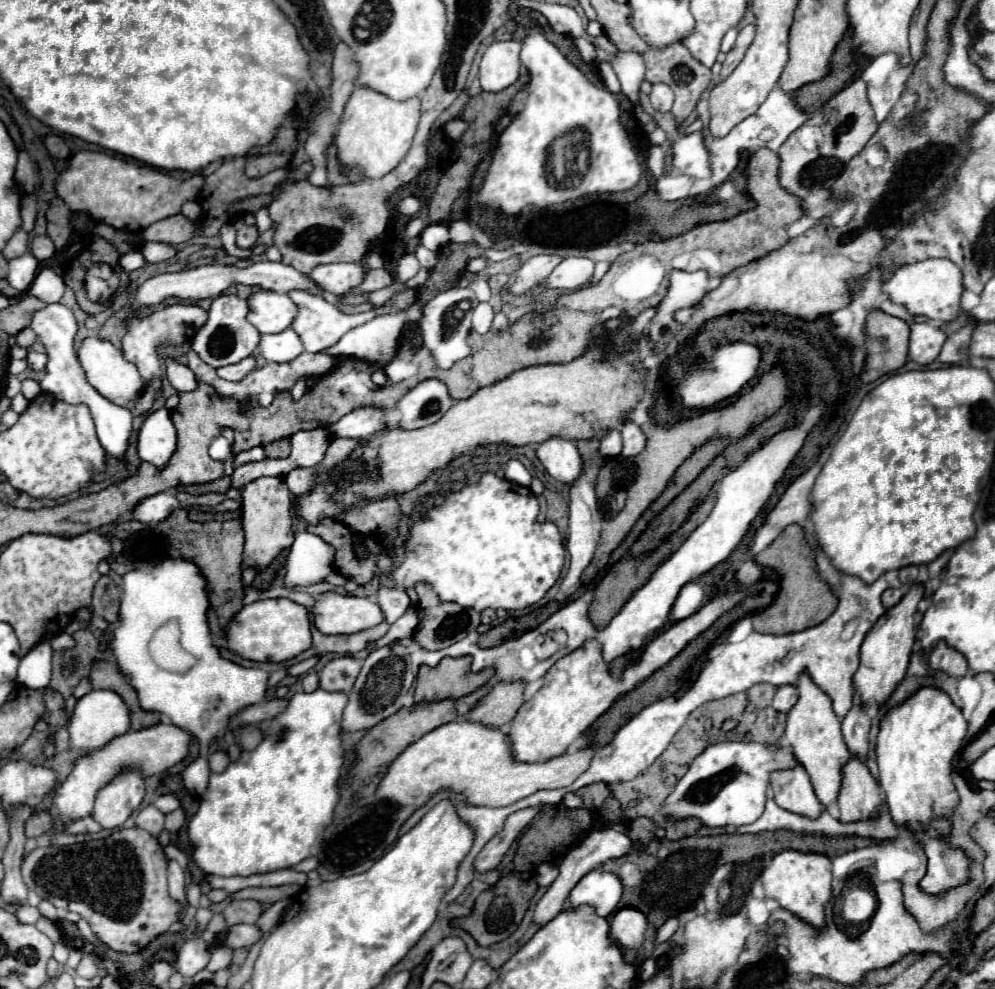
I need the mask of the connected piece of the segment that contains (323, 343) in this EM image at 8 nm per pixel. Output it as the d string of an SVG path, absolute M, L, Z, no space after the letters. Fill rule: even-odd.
M289 291L289 297L299 307L297 319L293 321L293 327L291 329L301 337L301 341L305 345L305 351L309 351L309 353L325 351L327 347L331 347L333 343L337 343L349 329L353 329L353 327L369 321L371 317L375 317L379 313L395 313L397 311L393 307L379 307L379 309L373 309L373 311L367 311L367 313L359 313L359 315L345 315L335 305L327 303L323 297L313 295L313 293L307 293L307 291Z

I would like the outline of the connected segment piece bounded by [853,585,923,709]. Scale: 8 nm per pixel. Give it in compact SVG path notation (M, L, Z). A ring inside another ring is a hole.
M913 585L911 591L887 613L873 625L873 629L867 633L863 645L861 645L861 663L857 673L853 675L853 689L857 695L857 701L869 709L873 703L883 705L895 687L905 679L907 667L909 667L909 657L913 651L915 643L915 623L913 623L913 613L917 611L917 603L923 597L923 587Z

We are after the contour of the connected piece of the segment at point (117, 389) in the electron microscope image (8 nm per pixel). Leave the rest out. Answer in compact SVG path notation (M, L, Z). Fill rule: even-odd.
M89 337L83 341L83 345L79 347L79 363L81 367L85 369L87 373L87 381L105 397L109 399L111 403L115 405L121 405L121 407L133 407L139 397L143 395L145 391L145 381L143 377L139 375L137 367L125 359L125 355L115 349L109 341L103 341L103 339L97 339L97 337Z

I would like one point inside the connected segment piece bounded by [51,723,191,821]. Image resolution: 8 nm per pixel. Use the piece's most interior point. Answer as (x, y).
(155, 749)

